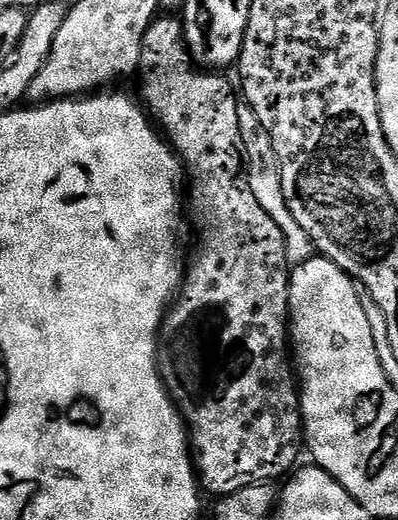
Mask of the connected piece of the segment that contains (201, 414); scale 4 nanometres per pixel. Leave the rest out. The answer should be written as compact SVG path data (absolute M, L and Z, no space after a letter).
M159 16L156 17L155 21L149 24L149 28L145 32L145 36L141 36L141 60L139 61L139 69L137 71L137 79L139 78L139 90L143 93L143 98L141 97L142 105L145 107L148 115L157 123L158 129L162 131L168 142L171 143L174 151L179 156L180 162L183 163L183 168L186 177L190 179L191 182L191 198L189 194L189 214L195 217L195 230L199 233L199 247L195 250L195 255L192 256L191 262L189 258L189 265L185 270L185 277L183 279L183 285L179 287L178 295L173 303L173 305L168 309L167 317L163 319L163 329L161 349L159 352L159 374L163 377L163 382L167 386L168 392L171 393L171 398L175 402L175 407L178 408L179 413L183 416L183 421L187 423L187 428L189 431L189 441L193 451L193 461L195 463L195 468L197 471L197 477L201 483L202 489L207 490L214 496L226 496L232 494L233 492L241 492L241 488L249 488L250 486L256 486L262 482L274 483L275 478L282 479L284 475L288 472L294 471L296 469L297 463L295 461L299 458L299 450L301 454L301 447L304 445L305 439L303 437L303 414L299 411L299 388L297 385L297 374L293 369L293 358L289 353L289 315L291 313L291 272L293 269L292 263L287 263L287 258L289 258L289 252L285 248L285 236L281 232L281 228L277 228L277 224L274 223L269 217L269 212L265 212L265 208L261 208L261 204L257 204L257 200L253 196L253 192L249 188L249 180L247 179L247 159L243 157L243 145L241 144L241 124L237 124L237 104L240 99L237 97L237 90L234 85L230 86L229 83L223 79L224 75L219 72L200 72L197 69L197 63L194 58L192 58L191 53L187 51L187 41L183 35L183 23L178 17L175 16Z

